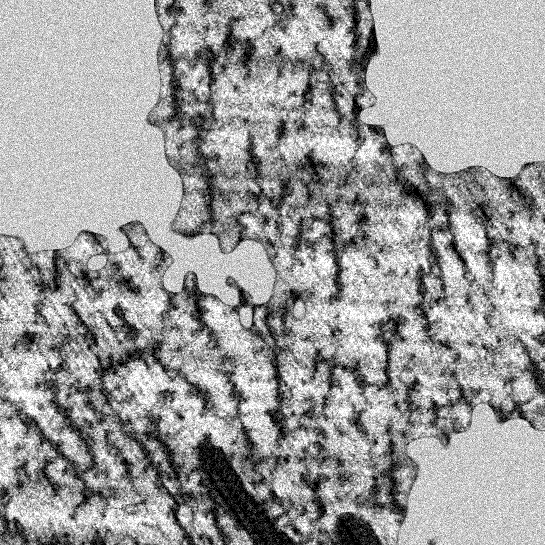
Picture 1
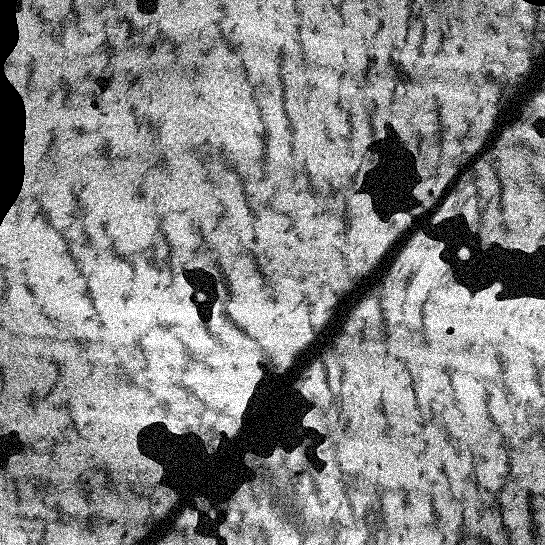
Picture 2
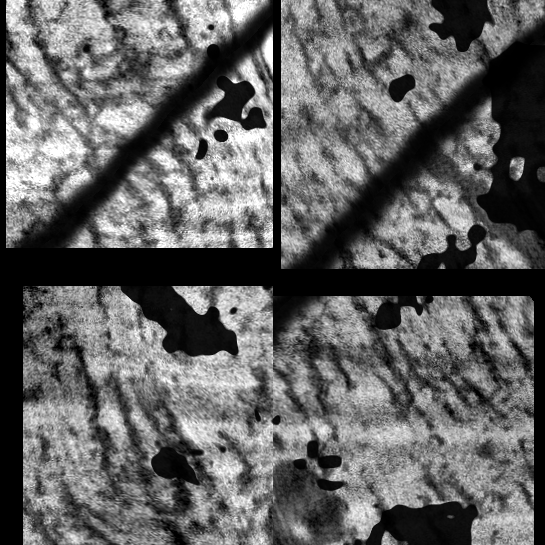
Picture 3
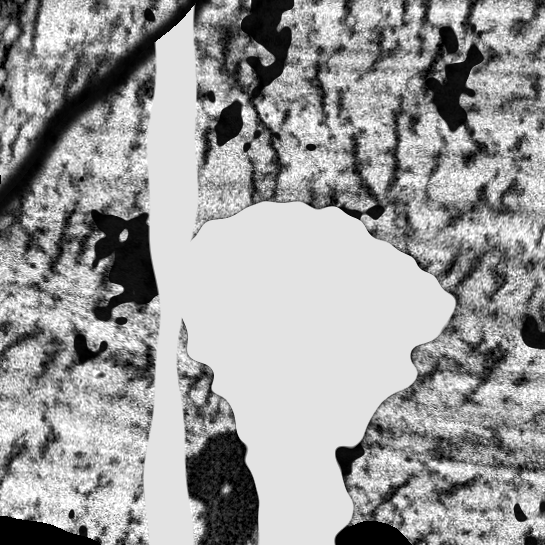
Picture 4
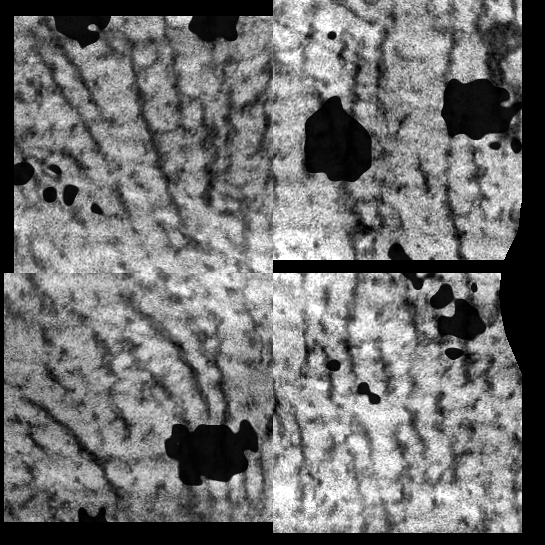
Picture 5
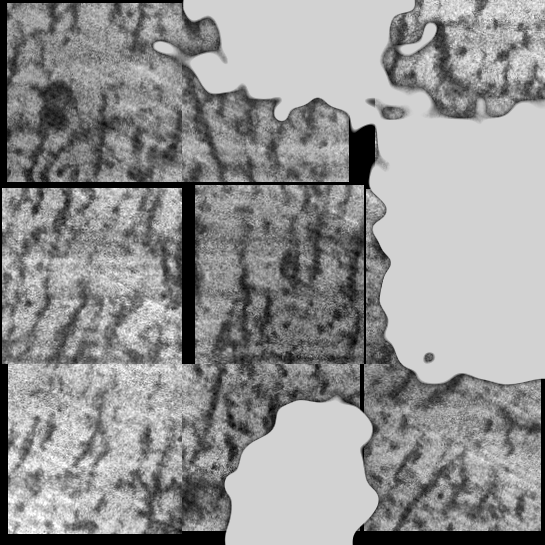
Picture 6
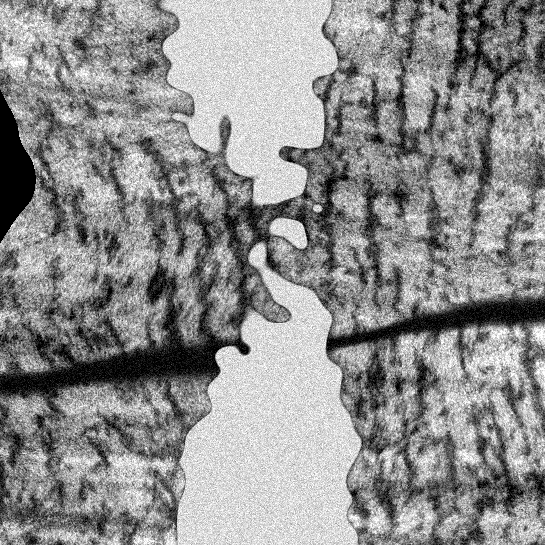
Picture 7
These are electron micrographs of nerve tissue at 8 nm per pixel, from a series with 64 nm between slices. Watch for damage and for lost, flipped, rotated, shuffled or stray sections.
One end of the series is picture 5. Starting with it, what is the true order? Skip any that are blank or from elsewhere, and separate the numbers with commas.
5, 7, 2, 6, 1, 3, 4

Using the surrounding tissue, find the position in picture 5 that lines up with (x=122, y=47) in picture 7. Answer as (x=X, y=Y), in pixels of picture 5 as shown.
(x=70, y=79)

